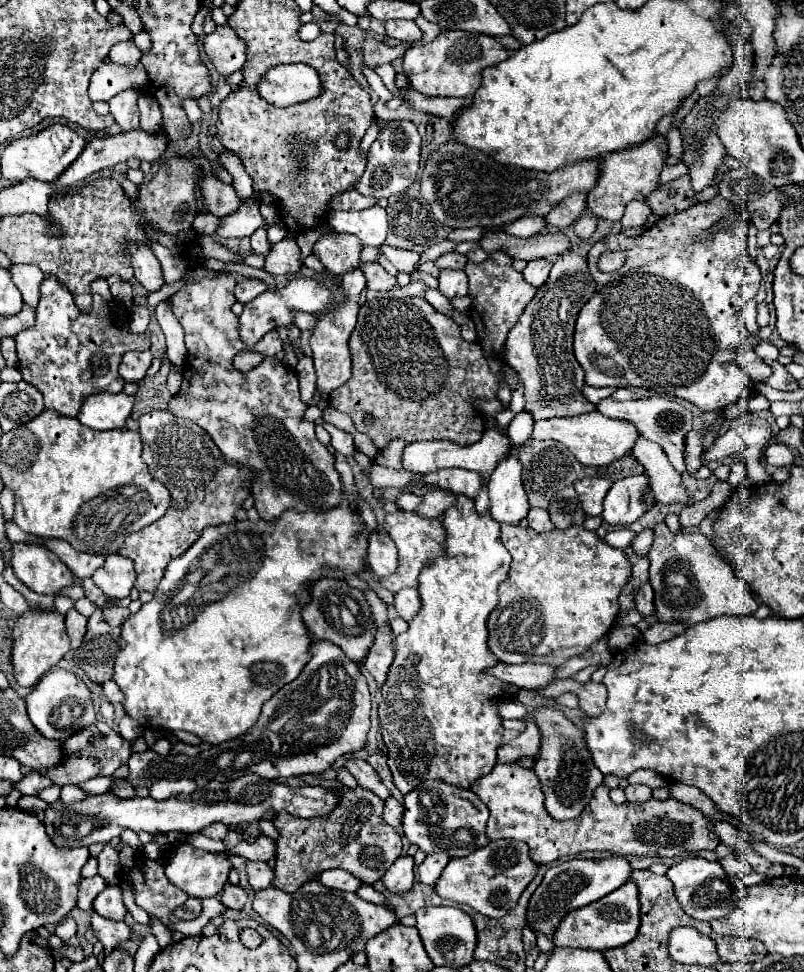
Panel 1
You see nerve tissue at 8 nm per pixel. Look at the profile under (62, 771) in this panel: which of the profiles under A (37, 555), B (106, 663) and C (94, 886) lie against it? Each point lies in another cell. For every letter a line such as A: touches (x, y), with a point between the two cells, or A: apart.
A: apart
B: apart
C: apart

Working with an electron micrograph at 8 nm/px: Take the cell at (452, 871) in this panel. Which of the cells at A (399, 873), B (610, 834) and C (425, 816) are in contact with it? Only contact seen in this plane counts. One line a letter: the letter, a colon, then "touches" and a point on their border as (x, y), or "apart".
A: apart
B: touches (518, 841)
C: touches (471, 853)

